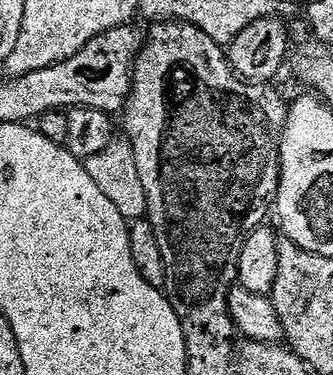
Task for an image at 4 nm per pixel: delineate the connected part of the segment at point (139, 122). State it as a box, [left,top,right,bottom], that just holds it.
[122,22,226,178]

